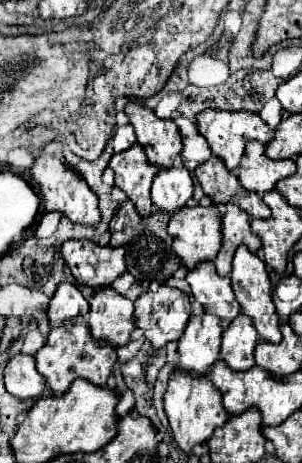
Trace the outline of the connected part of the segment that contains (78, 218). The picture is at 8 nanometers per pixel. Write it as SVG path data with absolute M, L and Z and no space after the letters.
M52 141L42 149L42 155L32 165L32 177L40 185L42 197L44 197L44 209L46 211L60 211L64 213L72 223L82 225L98 225L100 223L100 211L98 211L98 197L96 193L70 169L62 155L62 141Z

